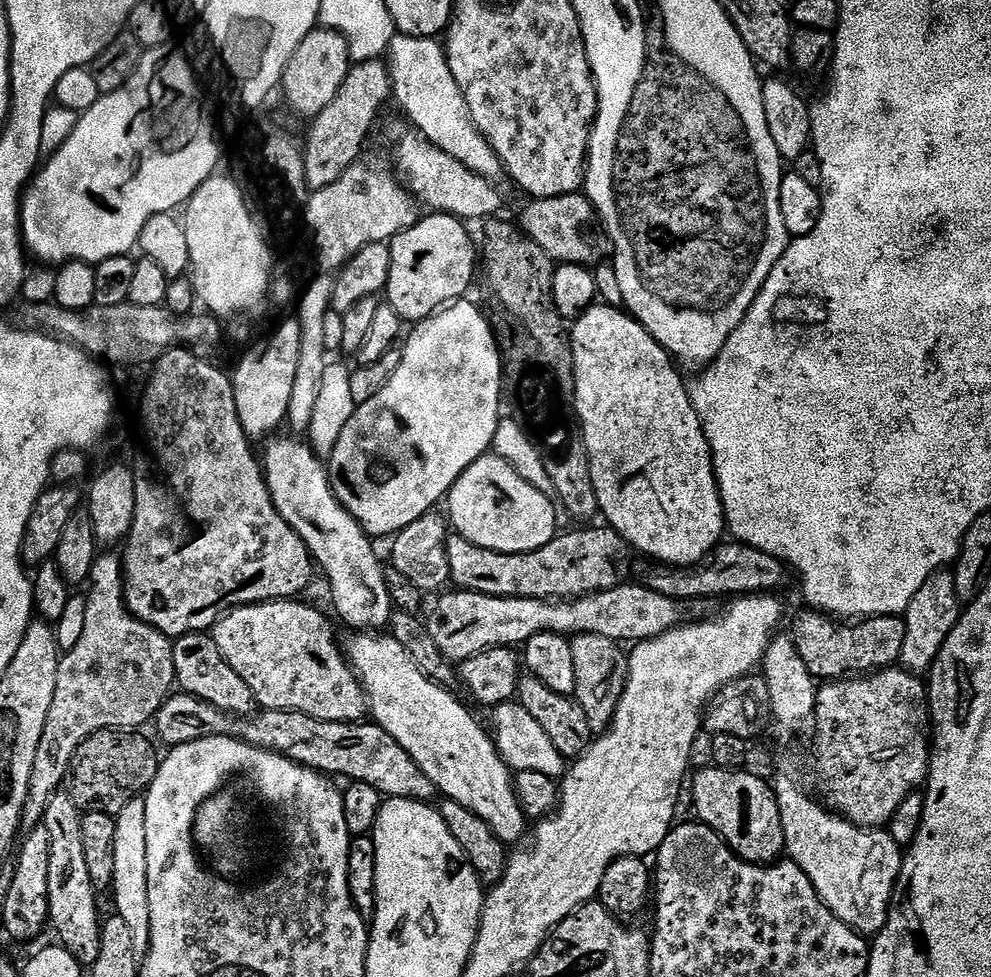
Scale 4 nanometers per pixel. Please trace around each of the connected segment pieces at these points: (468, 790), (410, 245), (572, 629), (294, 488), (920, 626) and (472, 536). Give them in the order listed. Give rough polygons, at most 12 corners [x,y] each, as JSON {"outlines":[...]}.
{"outlines":[[[390,634],[346,659],[371,719],[505,846],[526,835],[483,728]],[[424,214],[390,241],[386,303],[419,322],[467,297],[465,221]],[[622,582],[575,600],[445,591],[426,631],[449,662],[534,634],[653,640],[681,605]],[[300,438],[267,441],[278,514],[352,630],[394,605],[373,541]],[[941,570],[904,612],[900,664],[924,674],[960,621],[952,572]],[[501,456],[446,497],[455,535],[533,552],[558,535],[553,497]]]}

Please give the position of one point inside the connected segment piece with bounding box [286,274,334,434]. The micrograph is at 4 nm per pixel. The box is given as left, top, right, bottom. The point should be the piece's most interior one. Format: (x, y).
(314, 358)

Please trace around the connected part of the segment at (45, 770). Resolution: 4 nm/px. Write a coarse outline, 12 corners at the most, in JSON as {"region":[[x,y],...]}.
{"region":[[97,555],[61,655],[22,817],[37,828],[86,738],[143,729],[176,684],[173,641]]}

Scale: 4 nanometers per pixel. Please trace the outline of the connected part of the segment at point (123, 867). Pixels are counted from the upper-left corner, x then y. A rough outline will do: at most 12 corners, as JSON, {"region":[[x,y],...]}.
{"region":[[146,806],[116,816],[110,897],[134,950],[148,951]]}

